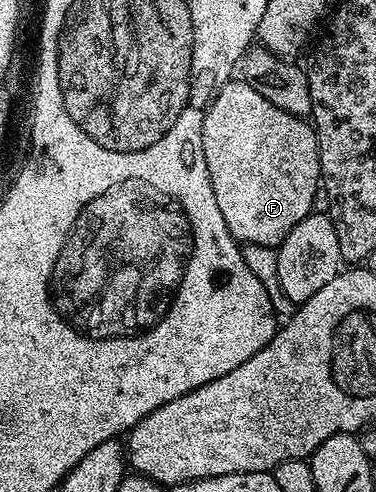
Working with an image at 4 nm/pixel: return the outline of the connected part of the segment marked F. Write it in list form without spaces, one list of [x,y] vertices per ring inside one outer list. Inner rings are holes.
[[[251,82],[228,83],[219,88],[212,96],[212,102],[208,105],[208,110],[204,113],[204,124],[202,125],[202,149],[206,157],[206,169],[210,173],[210,185],[214,189],[214,201],[218,201],[218,210],[222,213],[222,221],[226,221],[226,229],[241,244],[253,243],[254,245],[266,245],[267,247],[279,248],[281,241],[308,215],[313,214],[312,202],[316,199],[316,190],[319,192],[322,187],[320,178],[320,146],[316,140],[316,132],[307,118],[299,115],[286,113],[286,109],[278,109],[278,105],[270,105],[262,93],[258,93]]]

